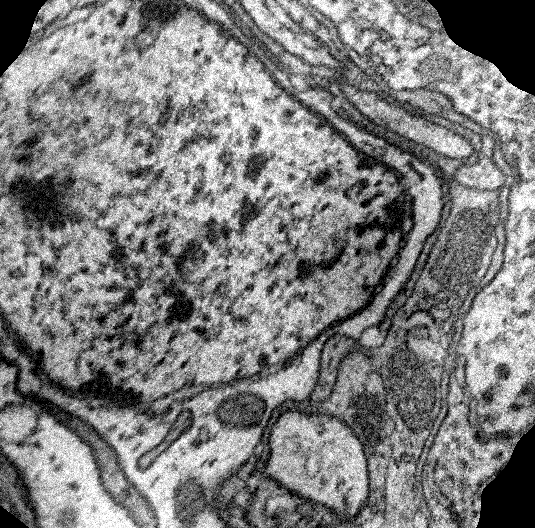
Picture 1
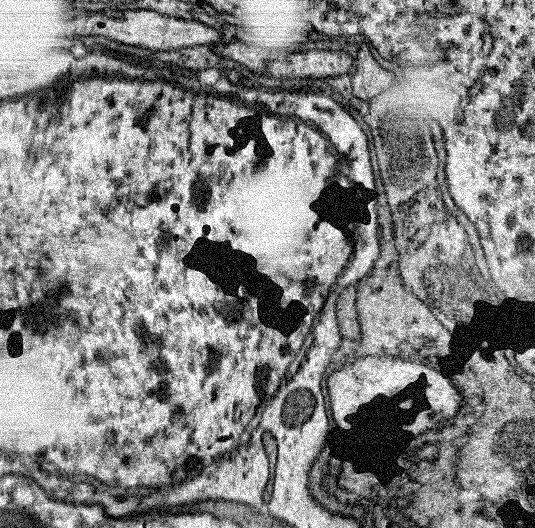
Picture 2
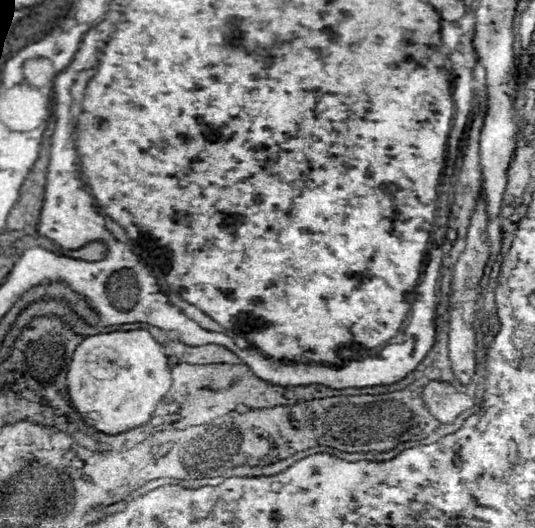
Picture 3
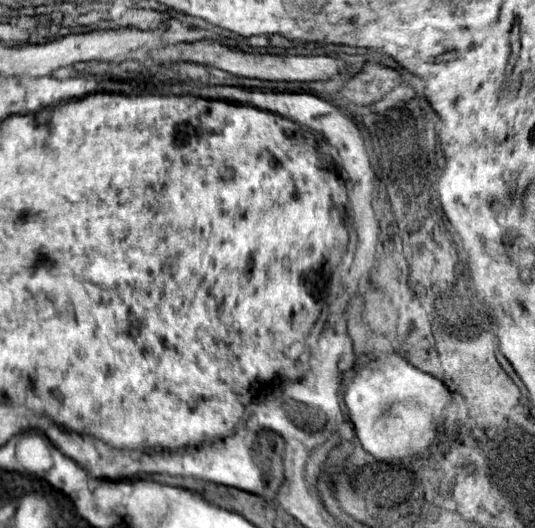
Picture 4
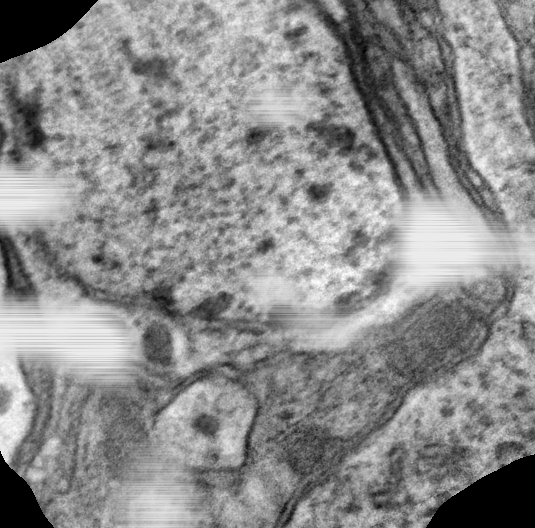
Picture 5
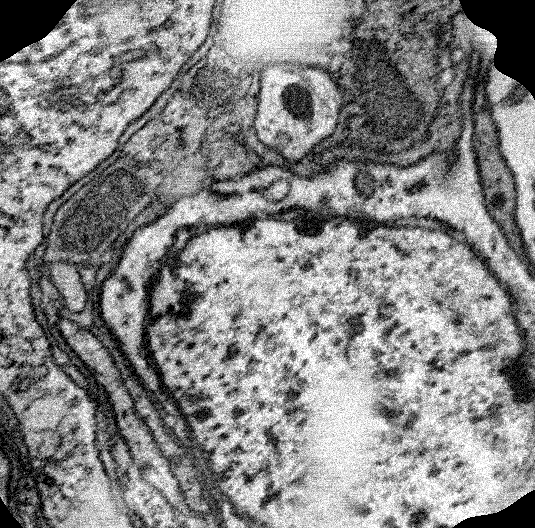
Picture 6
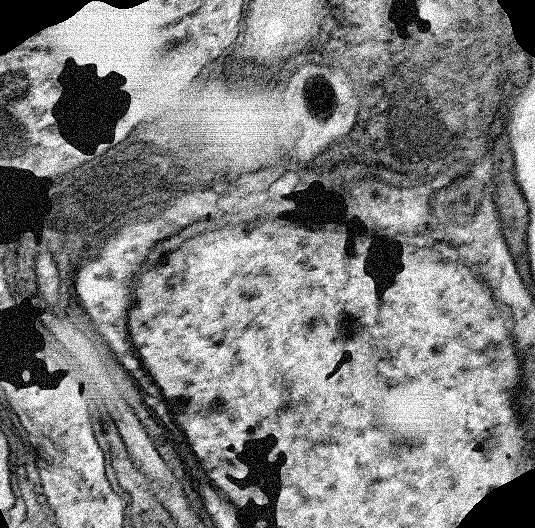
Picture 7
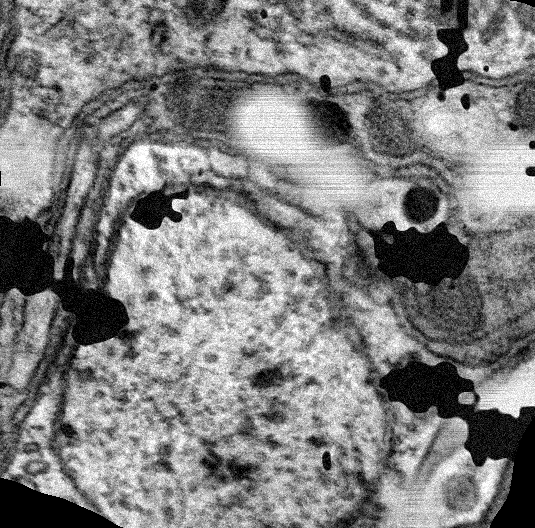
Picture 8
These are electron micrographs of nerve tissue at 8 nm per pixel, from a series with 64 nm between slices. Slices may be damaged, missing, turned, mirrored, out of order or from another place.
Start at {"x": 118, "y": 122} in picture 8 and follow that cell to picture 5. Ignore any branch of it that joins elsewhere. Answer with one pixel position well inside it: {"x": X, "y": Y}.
{"x": 476, "y": 280}

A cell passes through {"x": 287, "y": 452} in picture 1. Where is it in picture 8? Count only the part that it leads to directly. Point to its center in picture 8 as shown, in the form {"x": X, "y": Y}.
{"x": 413, "y": 212}

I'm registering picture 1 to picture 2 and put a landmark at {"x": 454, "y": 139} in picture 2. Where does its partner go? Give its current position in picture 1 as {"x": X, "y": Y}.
{"x": 503, "y": 270}

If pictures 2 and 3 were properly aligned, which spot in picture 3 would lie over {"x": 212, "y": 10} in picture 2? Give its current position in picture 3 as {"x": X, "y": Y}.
{"x": 515, "y": 222}

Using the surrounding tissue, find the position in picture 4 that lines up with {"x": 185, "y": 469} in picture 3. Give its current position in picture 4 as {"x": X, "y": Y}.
{"x": 484, "y": 334}

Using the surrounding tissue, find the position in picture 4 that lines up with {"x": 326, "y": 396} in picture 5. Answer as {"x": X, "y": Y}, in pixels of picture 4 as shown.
{"x": 408, "y": 279}

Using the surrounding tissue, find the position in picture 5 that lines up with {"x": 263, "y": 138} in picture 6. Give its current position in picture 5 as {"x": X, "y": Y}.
{"x": 251, "y": 389}

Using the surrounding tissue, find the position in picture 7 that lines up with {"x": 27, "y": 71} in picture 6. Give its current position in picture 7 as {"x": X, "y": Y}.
{"x": 53, "y": 56}

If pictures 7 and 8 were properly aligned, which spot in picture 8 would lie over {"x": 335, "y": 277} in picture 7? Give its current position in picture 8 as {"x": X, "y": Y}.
{"x": 303, "y": 334}

